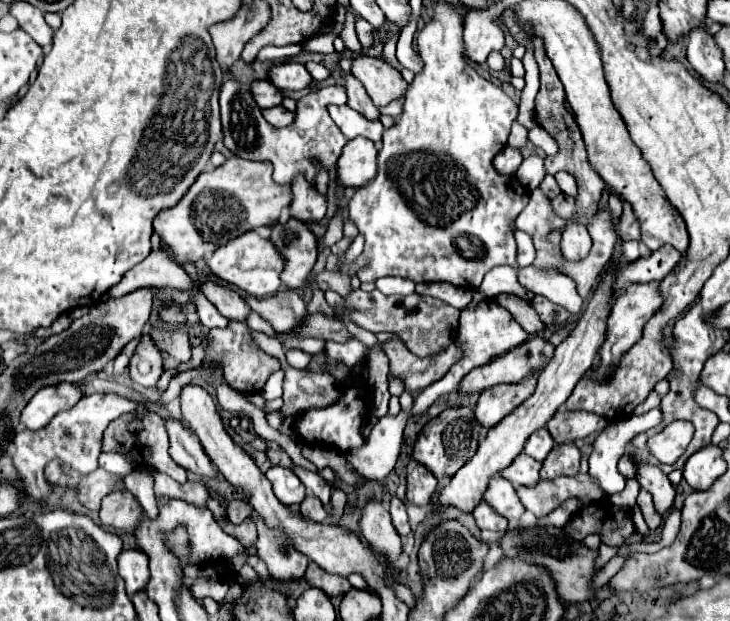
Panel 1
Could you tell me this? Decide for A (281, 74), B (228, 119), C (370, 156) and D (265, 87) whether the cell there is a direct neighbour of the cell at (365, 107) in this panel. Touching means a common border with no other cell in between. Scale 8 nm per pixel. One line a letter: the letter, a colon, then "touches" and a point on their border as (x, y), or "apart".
A: apart
B: touches (345, 94)
C: apart
D: apart

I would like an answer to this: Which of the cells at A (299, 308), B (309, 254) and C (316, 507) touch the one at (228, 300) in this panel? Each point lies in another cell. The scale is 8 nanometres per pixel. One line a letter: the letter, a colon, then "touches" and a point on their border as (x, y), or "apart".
A: touches (247, 304)
B: apart
C: apart

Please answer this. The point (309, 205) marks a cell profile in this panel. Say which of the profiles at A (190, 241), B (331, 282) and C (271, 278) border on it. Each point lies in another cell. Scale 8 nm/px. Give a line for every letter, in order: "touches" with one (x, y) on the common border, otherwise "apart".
A: touches (292, 196)
B: apart
C: apart

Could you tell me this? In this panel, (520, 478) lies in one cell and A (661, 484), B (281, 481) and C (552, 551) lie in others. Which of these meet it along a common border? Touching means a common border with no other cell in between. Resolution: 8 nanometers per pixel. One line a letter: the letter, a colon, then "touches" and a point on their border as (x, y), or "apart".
A: apart
B: apart
C: apart

